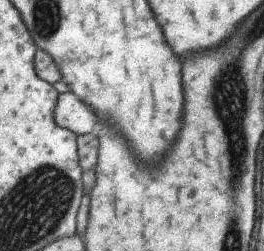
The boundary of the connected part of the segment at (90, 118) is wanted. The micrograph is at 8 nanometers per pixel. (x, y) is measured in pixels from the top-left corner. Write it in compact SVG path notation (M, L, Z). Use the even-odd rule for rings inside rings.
M69 93L58 94L53 106L53 119L56 124L60 124L60 128L66 128L76 135L95 132L98 122L95 114L81 102L81 99L74 98Z

